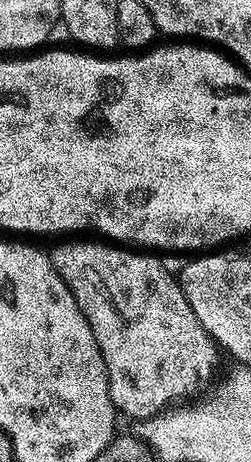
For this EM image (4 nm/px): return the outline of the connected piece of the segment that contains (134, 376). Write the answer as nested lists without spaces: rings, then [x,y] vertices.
[[[96,238],[61,240],[64,241],[50,252],[52,265],[62,282],[66,282],[70,294],[74,294],[78,310],[82,310],[86,322],[90,322],[90,330],[94,330],[98,350],[108,371],[108,385],[117,413],[124,415],[125,412],[133,416],[136,422],[143,422],[179,401],[176,399],[184,391],[198,391],[200,383],[215,370],[221,353],[212,335],[204,329],[202,322],[198,322],[194,310],[190,310],[190,302],[186,302],[179,279],[173,273],[172,276],[168,273],[167,266],[156,257],[159,255],[117,246],[112,242],[101,242]]]

